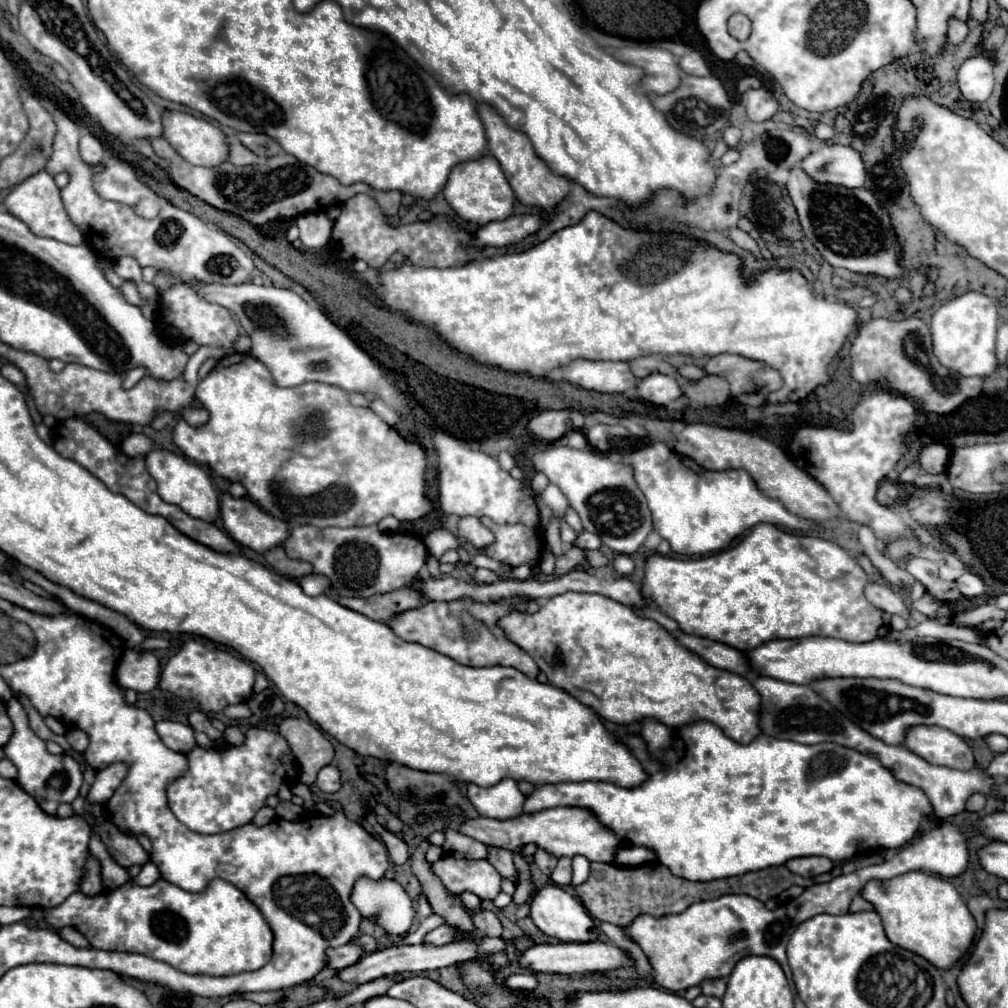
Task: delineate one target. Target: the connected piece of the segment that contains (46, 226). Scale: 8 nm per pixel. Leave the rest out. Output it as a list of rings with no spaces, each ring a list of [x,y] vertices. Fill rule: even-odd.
[[[39,171],[39,173],[31,175],[29,179],[25,179],[23,183],[19,183],[7,195],[5,205],[7,205],[9,213],[13,213],[21,221],[25,221],[25,225],[29,225],[29,229],[37,235],[51,237],[51,239],[57,239],[57,241],[63,241],[69,245],[83,243],[83,233],[77,229],[77,225],[73,225],[73,221],[65,213],[65,207],[63,207],[61,195],[59,195],[59,187],[55,185],[53,177],[47,171]]]

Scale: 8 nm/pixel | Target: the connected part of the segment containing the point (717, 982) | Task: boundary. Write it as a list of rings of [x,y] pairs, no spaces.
[[[707,979],[701,983],[701,989],[703,989],[703,995],[711,995],[711,997],[721,999],[725,995],[725,985],[727,985],[725,979]]]

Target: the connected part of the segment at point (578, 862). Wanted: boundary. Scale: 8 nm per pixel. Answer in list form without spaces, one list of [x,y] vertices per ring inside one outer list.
[[[577,855],[577,857],[571,859],[571,865],[573,865],[573,877],[571,877],[569,885],[577,887],[577,885],[581,885],[589,877],[589,861],[585,857]]]

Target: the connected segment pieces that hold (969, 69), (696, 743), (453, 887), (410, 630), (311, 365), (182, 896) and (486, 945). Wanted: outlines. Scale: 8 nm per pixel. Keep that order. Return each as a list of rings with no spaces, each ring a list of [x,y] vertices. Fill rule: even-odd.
[[[971,57],[959,67],[959,89],[971,103],[983,103],[993,91],[993,63],[987,57]]]
[[[695,721],[675,729],[661,761],[649,753],[641,735],[625,735],[621,741],[647,773],[641,785],[631,789],[591,781],[537,785],[525,799],[523,809],[527,813],[549,807],[587,809],[605,829],[611,829],[619,837],[621,845],[651,849],[661,865],[687,881],[735,877],[783,865],[795,857],[819,855],[839,861],[879,847],[897,849],[913,839],[921,817],[931,813],[931,803],[921,789],[897,781],[875,757],[845,749],[843,745],[797,745],[795,741],[765,735],[759,735],[749,745],[739,745],[709,721]]]
[[[451,855],[441,857],[431,863],[433,873],[441,879],[445,889],[453,893],[453,897],[471,891],[481,901],[495,899],[501,893],[501,875],[489,861],[471,861],[471,859],[455,859]]]
[[[513,597],[513,601],[427,601],[417,609],[409,609],[405,613],[397,613],[391,617],[387,625],[393,633],[405,641],[419,643],[437,653],[443,653],[455,659],[461,665],[469,667],[487,667],[487,665],[507,665],[535,679],[539,675],[539,667],[535,661],[513,641],[507,639],[503,629],[499,629],[499,619],[517,609],[519,605],[529,603],[527,597]]]
[[[201,283],[195,287],[195,291],[205,301],[217,303],[239,317],[241,325],[253,339],[251,347],[253,357],[269,367],[275,385],[295,387],[307,381],[339,385],[345,391],[375,393],[395,409],[403,411],[405,397],[397,397],[393,383],[389,381],[389,377],[383,375],[383,371],[375,365],[375,361],[363,349],[359,349],[357,343],[347,333],[335,327],[319,307],[311,307],[291,289],[279,289],[273,285],[259,287],[253,283],[243,285]],[[303,341],[305,341],[305,357],[299,357]]]
[[[157,879],[149,887],[135,887],[131,883],[101,893],[97,897],[87,897],[81,891],[69,895],[61,905],[45,911],[45,921],[51,927],[75,927],[95,949],[103,951],[127,951],[141,953],[169,963],[175,969],[189,975],[237,975],[245,971],[257,971],[265,967],[273,955],[273,931],[257,905],[245,897],[235,885],[225,879],[213,879],[201,893],[189,893],[165,879]]]
[[[483,937],[481,941],[453,941],[447,943],[443,947],[429,947],[429,945],[407,945],[407,947],[391,947],[391,949],[383,949],[383,951],[373,951],[367,953],[365,957],[361,957],[361,961],[337,971],[339,979],[351,985],[361,985],[367,983],[371,979],[389,975],[389,973],[407,973],[407,971],[427,971],[427,969],[441,969],[441,967],[449,967],[449,965],[457,965],[461,961],[473,959],[477,957],[477,953],[485,953],[485,955],[493,955],[499,951],[505,951],[505,939],[491,939],[491,937]]]

